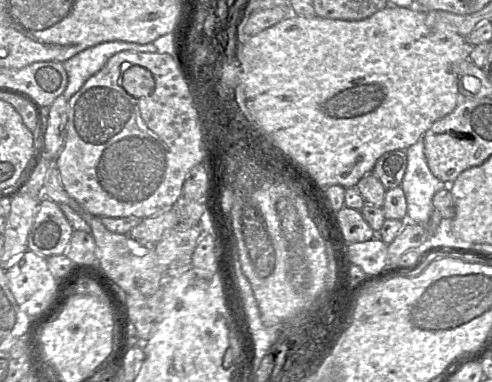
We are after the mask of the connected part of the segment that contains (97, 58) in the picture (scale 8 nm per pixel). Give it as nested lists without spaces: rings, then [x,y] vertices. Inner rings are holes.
[[[122,41],[103,42],[87,48],[62,63],[67,73],[67,87],[62,95],[69,100],[113,55],[121,51],[157,53],[157,48],[152,43],[137,44]]]

